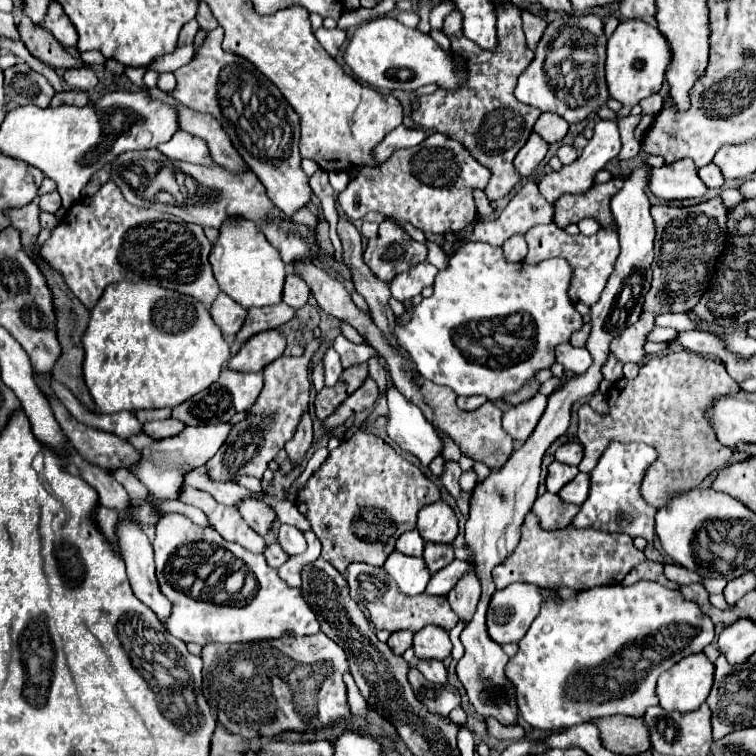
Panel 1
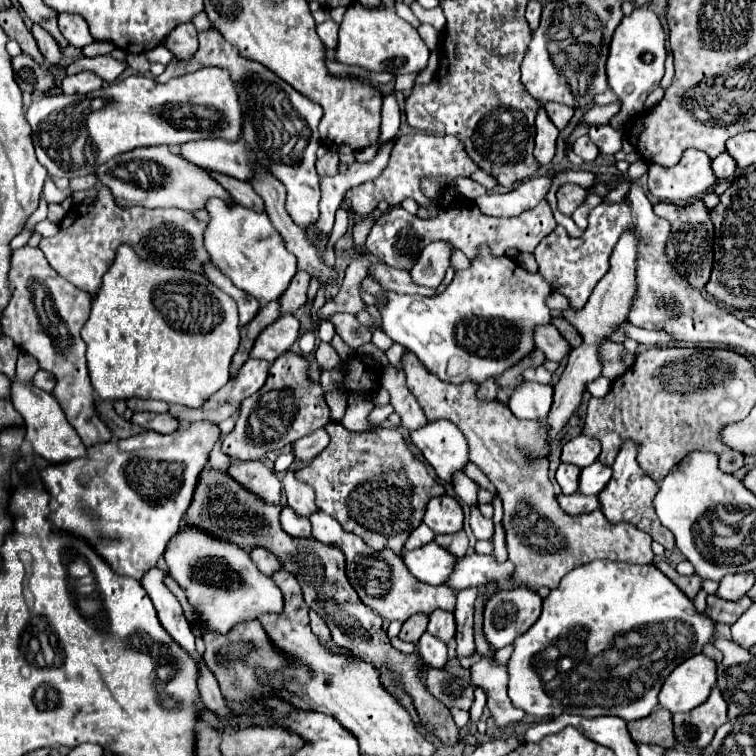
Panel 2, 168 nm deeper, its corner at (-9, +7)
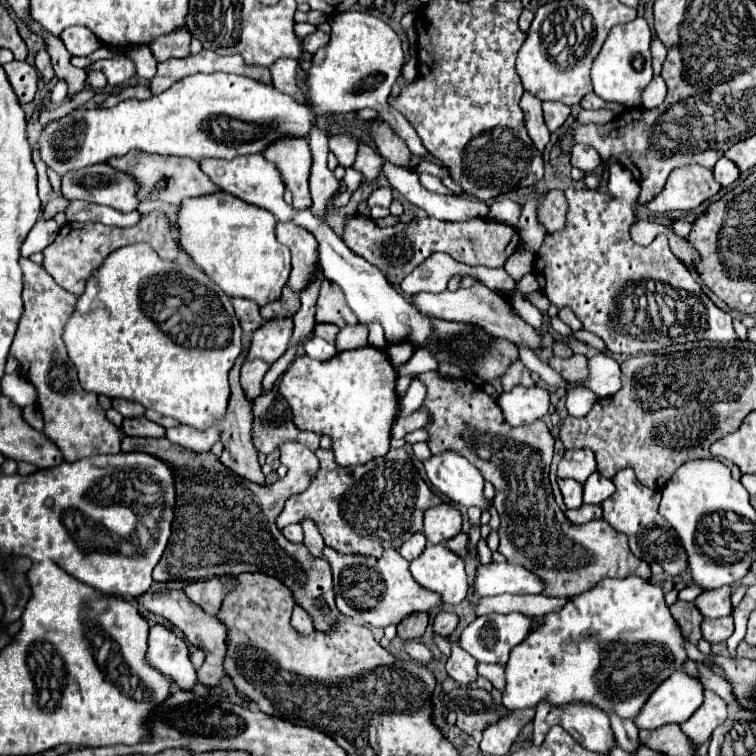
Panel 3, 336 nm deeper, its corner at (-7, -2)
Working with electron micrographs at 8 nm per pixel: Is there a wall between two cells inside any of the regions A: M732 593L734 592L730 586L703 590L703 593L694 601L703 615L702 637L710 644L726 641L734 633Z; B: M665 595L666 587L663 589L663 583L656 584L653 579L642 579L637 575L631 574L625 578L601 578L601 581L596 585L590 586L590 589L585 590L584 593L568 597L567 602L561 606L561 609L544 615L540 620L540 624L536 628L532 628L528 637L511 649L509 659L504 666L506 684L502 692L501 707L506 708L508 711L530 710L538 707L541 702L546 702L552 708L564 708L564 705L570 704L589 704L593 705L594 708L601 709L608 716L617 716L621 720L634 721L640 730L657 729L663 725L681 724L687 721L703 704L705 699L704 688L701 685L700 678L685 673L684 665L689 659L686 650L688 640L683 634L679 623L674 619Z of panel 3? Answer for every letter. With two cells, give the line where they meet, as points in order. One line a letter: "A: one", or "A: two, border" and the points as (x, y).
A: two, border (731, 615), (728, 614), (713, 619), (703, 618)
B: two, border (683, 670), (679, 669), (673, 672), (648, 697), (635, 720)

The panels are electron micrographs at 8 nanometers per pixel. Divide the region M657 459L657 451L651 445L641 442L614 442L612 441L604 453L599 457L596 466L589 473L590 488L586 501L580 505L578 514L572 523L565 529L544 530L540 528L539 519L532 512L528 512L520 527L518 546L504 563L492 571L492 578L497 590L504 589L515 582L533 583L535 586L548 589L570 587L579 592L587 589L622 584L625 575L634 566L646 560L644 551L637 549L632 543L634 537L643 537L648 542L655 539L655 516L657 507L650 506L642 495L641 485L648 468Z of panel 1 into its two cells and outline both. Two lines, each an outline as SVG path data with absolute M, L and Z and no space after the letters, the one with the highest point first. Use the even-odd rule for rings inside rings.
M612 441L589 473L590 488L586 501L580 505L571 525L577 529L626 533L630 537L643 537L648 542L655 539L657 507L650 506L642 495L641 485L648 468L657 459L657 451L641 442Z
M532 512L527 513L520 527L520 534L514 553L492 571L497 590L515 582L533 583L548 589L570 587L576 592L622 584L625 575L647 559L644 551L637 549L632 543L633 538L626 533L577 529L571 524L565 529L544 530L540 528L539 519Z

